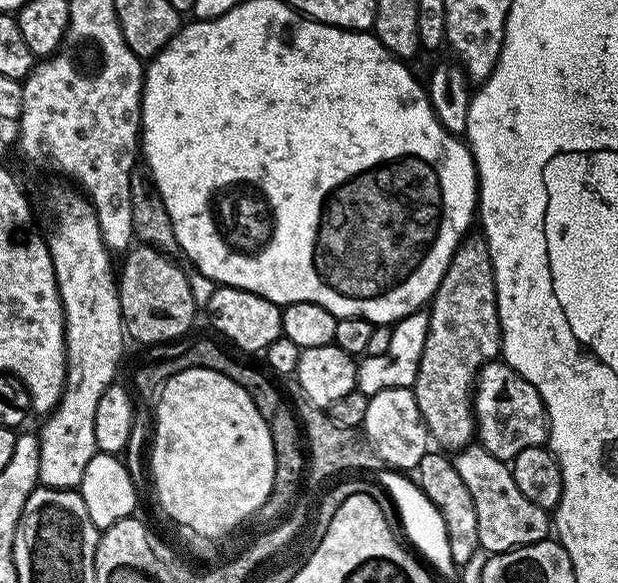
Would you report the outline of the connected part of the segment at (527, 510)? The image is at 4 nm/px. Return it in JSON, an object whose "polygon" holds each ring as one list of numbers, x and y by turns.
{"polygon":[[478,444,463,447,454,455,453,461,465,488,469,488,469,496,473,496,479,548,487,550,489,555,504,554,513,548,548,541,553,530,548,511,537,508,533,500,521,493,508,463]]}

